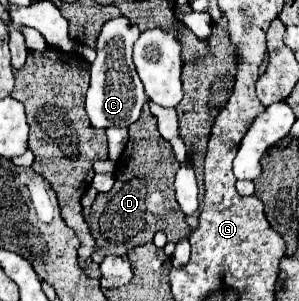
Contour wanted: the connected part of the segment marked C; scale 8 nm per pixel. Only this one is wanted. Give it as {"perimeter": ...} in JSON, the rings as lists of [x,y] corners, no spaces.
{"perimeter":[[[124,16],[108,20],[98,36],[96,42],[98,58],[92,62],[90,88],[86,92],[86,112],[94,128],[130,126],[132,122],[138,120],[142,106],[148,102],[148,96],[144,94],[144,86],[132,62],[132,46],[138,36],[140,36],[138,26]]]}

